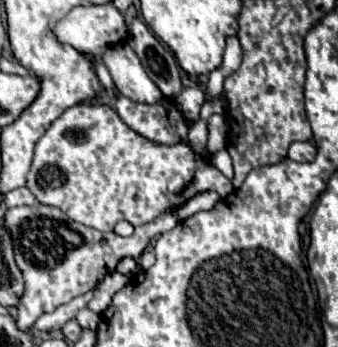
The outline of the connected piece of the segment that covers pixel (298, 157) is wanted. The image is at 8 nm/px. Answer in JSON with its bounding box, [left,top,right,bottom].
[288,140,316,162]

